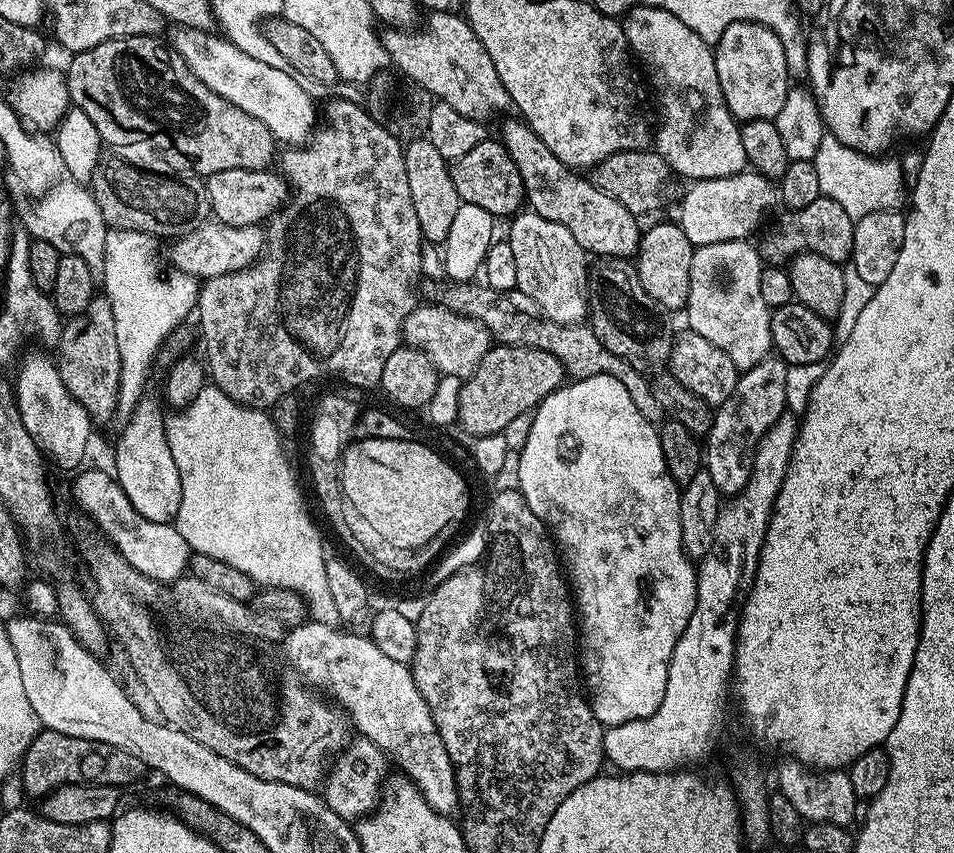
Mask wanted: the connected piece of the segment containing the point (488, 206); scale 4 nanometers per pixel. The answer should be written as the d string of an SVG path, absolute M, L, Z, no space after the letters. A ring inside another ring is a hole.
M499 139L484 140L470 154L462 154L460 160L451 165L454 189L465 204L482 206L493 218L511 218L521 211L525 203L522 174L518 174L518 166L514 166L514 158L505 150Z

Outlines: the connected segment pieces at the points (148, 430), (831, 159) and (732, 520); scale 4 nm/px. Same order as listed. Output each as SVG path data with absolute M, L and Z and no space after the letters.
M141 399L133 408L132 415L127 417L125 424L128 425L121 432L120 441L116 444L114 475L126 498L130 498L134 510L138 510L142 518L150 518L150 522L170 524L180 515L181 472L174 461L174 454L170 454L165 409L159 399L148 399Z
M826 132L813 158L820 194L842 206L853 222L866 218L867 214L877 213L878 210L899 209L903 205L903 198L904 201L906 198L906 184L904 188L901 166L890 157L874 159L867 153L846 147L832 133Z
M785 410L758 442L756 452L753 454L749 481L720 509L714 526L713 544L756 544L758 551L762 550L762 542L770 526L778 490L782 490L782 478L786 478L786 466L790 466L797 427L797 417L795 415L792 417L791 411Z

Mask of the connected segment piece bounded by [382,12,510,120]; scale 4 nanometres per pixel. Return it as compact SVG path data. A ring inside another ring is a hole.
M428 12L428 21L424 25L411 30L389 27L382 39L388 51L388 59L404 76L409 76L420 88L429 92L429 97L445 100L458 114L466 114L466 118L480 120L487 112L500 112L509 107L510 101L506 94L506 86L502 86L502 78L498 78L498 70L494 70L494 62L490 54L486 54L486 46L478 42L478 36L468 25L467 19L456 12Z

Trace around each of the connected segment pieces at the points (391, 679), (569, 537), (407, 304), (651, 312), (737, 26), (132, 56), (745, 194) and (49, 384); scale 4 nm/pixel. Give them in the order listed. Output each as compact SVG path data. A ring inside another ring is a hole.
M315 622L287 629L282 641L286 662L305 684L325 688L320 690L347 713L355 731L357 728L357 733L373 740L389 757L397 756L428 804L443 816L451 817L452 811L460 808L456 771L446 746L442 746L430 706L426 706L426 698L422 698L414 682L411 667L382 654L367 635L336 631L340 630L333 625Z
M591 376L586 378L583 382L568 382L559 390L551 392L542 403L536 405L532 412L532 425L530 426L529 436L526 438L525 445L520 449L521 472L520 472L520 486L518 491L524 495L526 502L530 506L530 510L534 510L538 514L538 518L544 525L550 529L550 535L554 541L555 547L558 549L559 555L562 557L563 563L566 565L567 575L570 577L570 588L574 593L574 612L578 617L578 660L582 665L582 680L586 685L587 695L590 697L592 705L592 713L596 715L601 724L608 728L616 728L624 721L634 722L646 718L650 714L654 714L654 710L658 710L658 706L662 706L662 694L666 694L664 687L664 678L666 669L670 666L670 658L674 654L674 646L678 646L678 638L682 638L682 630L686 630L686 622L690 622L690 614L694 614L694 606L696 605L696 570L697 565L690 562L687 553L681 551L682 532L679 530L679 495L674 494L674 485L672 482L672 475L670 475L664 466L664 455L658 446L658 436L655 431L650 430L650 425L646 418L642 418L638 414L638 410L632 407L632 399L630 394L624 392L621 384L616 383L613 376Z
M332 100L325 108L323 105L322 123L315 129L311 139L303 146L288 146L279 153L278 168L290 185L290 199L267 221L264 255L249 268L243 268L234 274L215 276L201 283L200 294L194 300L194 312L195 315L200 315L200 336L208 347L206 372L211 383L230 398L234 398L234 402L244 404L247 408L268 410L284 395L295 393L303 384L308 384L319 376L341 376L344 380L352 380L356 388L375 389L382 378L382 369L386 367L386 358L390 358L390 354L401 347L404 319L418 306L412 280L420 276L426 241L410 196L404 161L405 145L379 123L381 121L372 116L367 107L360 105L359 108L352 100Z
M600 258L588 269L588 320L593 332L610 350L610 354L619 354L634 370L648 379L658 406L662 406L665 417L674 422L682 422L690 434L697 438L707 437L711 429L713 409L698 398L668 369L668 359L672 353L674 331L668 321L669 309L663 308L646 290L642 290L636 273L635 263L628 258Z
M749 20L734 22L722 30L722 38L714 46L716 53L716 69L720 83L720 98L726 102L730 114L737 121L746 120L775 120L776 115L783 108L783 103L789 100L788 84L790 77L786 66L786 46L764 24L755 24Z
M155 35L119 36L85 52L77 52L69 59L72 61L66 67L68 99L94 122L101 141L116 148L141 148L144 152L153 152L168 167L165 169L176 174L193 172L196 178L207 178L222 170L267 169L278 152L277 141L270 130L266 130L258 118L234 106L234 102L214 94L214 90L194 78L175 48L163 48L156 44L156 39Z
M745 170L726 178L698 180L689 188L680 206L678 223L696 248L715 242L747 239L778 200L775 183L755 170Z
M27 352L23 353L19 361L20 373L14 376L16 401L18 410L22 414L22 426L26 426L30 438L34 438L41 453L49 461L56 460L60 468L79 469L80 459L87 454L88 443L92 440L94 421L82 406L82 402L75 400L70 390L66 388L57 361L53 357L51 360L44 352Z

